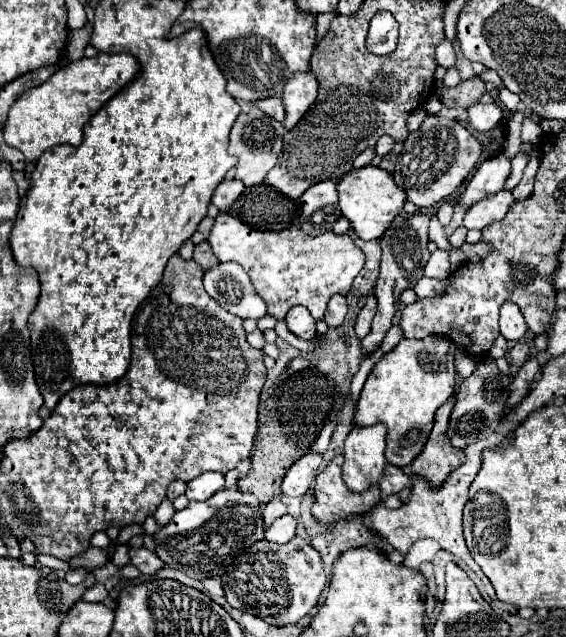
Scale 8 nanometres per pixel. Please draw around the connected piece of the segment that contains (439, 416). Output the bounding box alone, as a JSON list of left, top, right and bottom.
[411,394,465,488]

